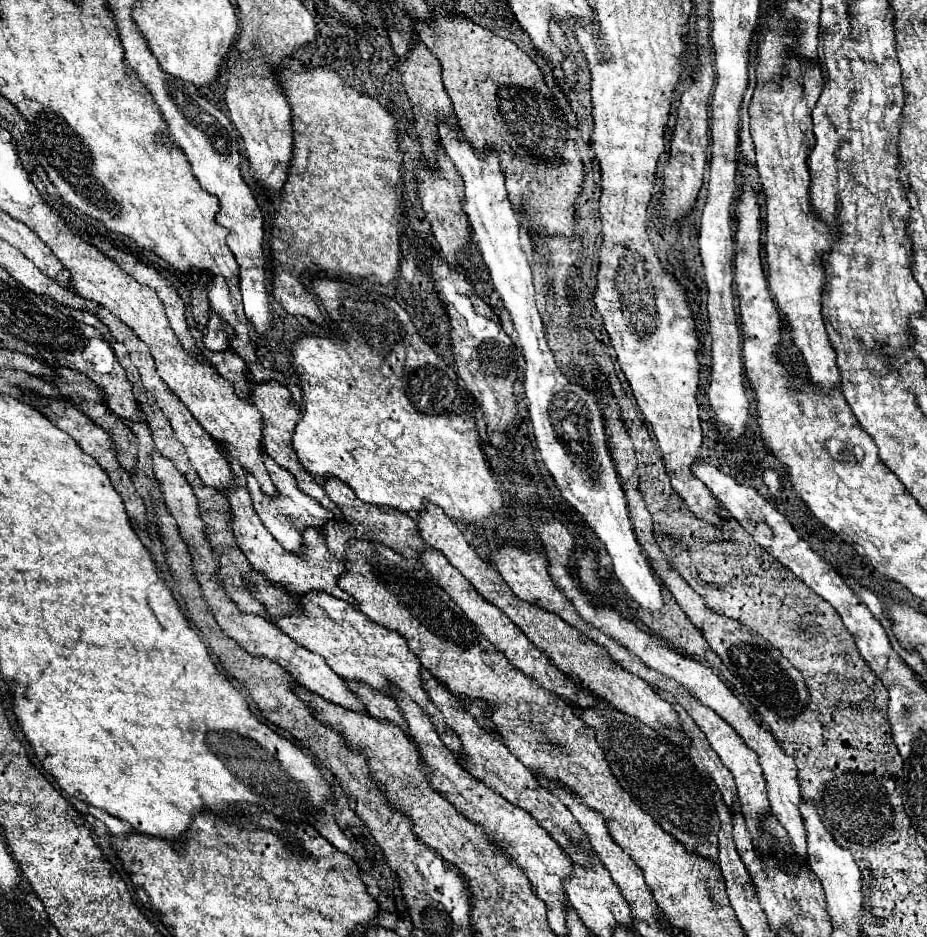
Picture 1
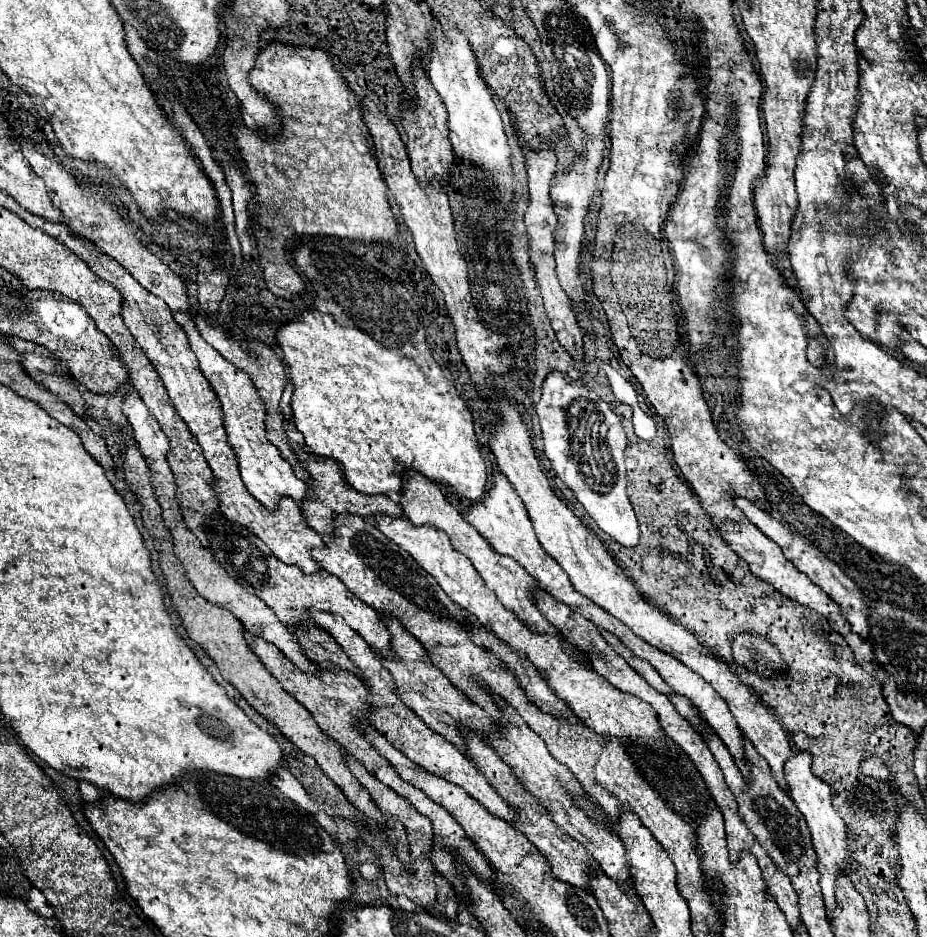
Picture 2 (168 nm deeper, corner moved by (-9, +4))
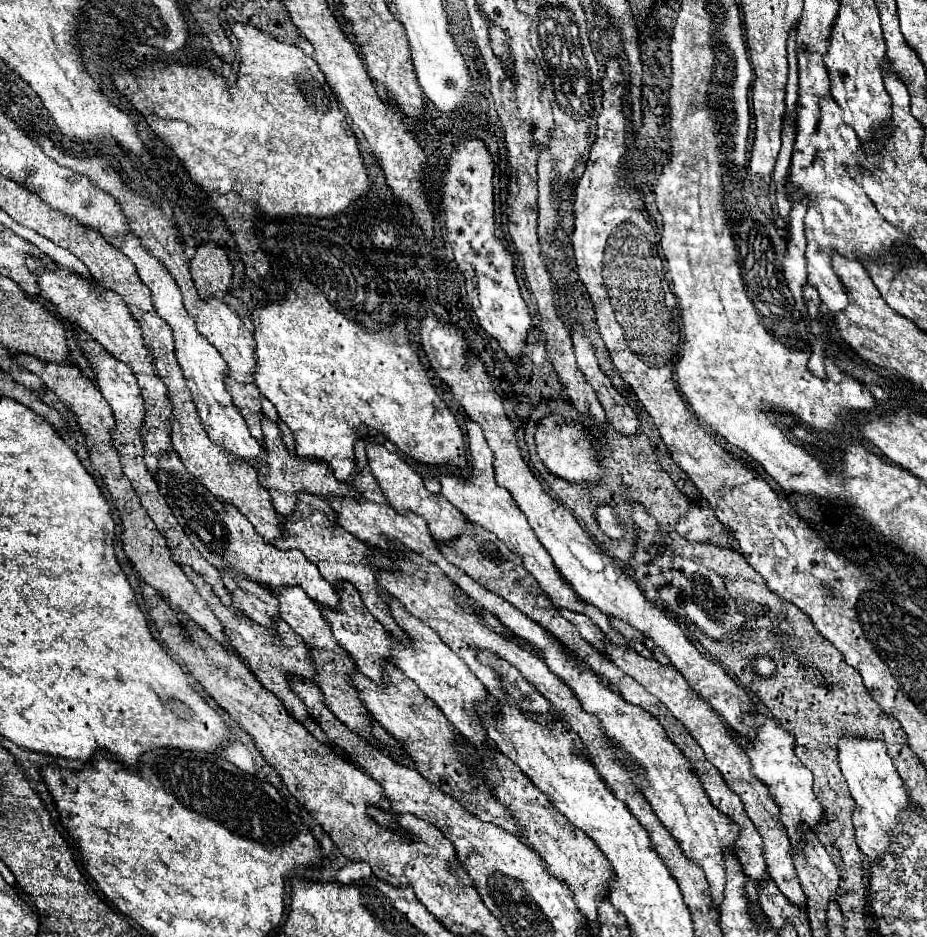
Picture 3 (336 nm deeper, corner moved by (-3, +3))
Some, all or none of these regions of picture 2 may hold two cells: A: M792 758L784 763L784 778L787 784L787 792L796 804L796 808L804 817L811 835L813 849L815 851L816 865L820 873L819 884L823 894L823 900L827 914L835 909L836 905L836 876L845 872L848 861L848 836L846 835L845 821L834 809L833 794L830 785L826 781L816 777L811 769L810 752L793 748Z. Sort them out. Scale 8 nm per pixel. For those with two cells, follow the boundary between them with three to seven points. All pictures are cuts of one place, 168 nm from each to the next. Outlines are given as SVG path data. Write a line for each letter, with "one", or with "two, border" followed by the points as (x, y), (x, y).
A: one

